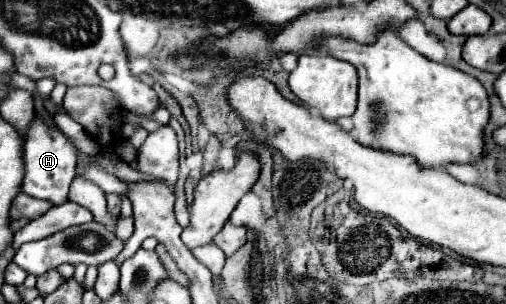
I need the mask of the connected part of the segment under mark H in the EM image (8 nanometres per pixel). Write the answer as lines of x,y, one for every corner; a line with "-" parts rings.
35,114
27,138
25,138
25,180
23,192
41,200
49,200
54,205
61,205
68,200
69,184
75,178
79,148
75,142
65,136
59,128
51,128
43,122
39,114

